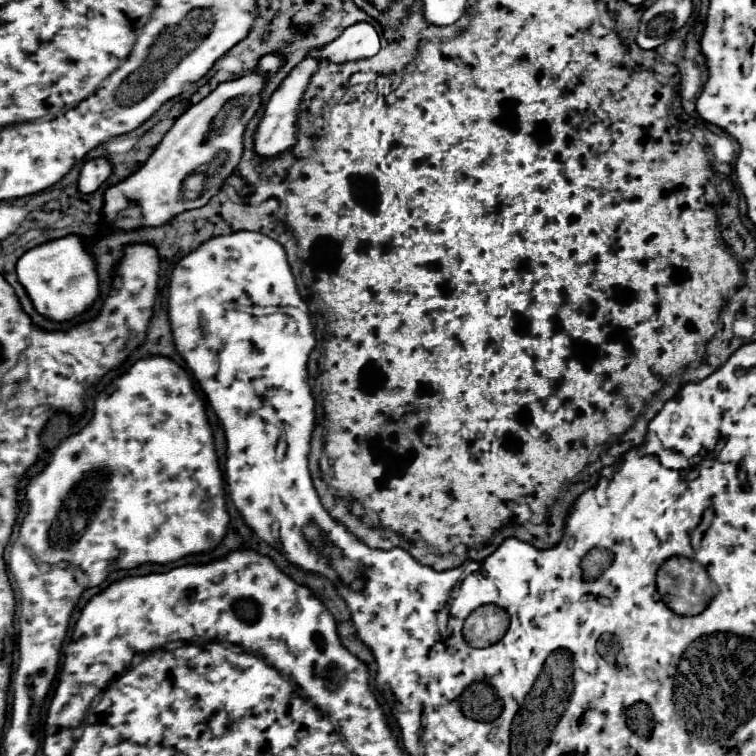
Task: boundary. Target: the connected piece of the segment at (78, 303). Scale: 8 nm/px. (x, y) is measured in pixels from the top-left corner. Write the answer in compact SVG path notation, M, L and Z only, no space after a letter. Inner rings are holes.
M71 233L61 239L41 243L19 257L15 265L17 279L27 291L39 315L61 323L71 321L73 317L93 307L95 299L99 297L99 275L95 267L95 257L87 249L87 241L87 237Z

